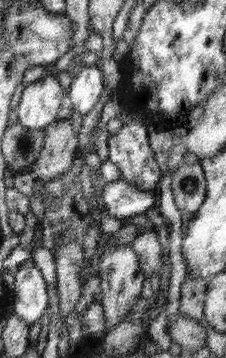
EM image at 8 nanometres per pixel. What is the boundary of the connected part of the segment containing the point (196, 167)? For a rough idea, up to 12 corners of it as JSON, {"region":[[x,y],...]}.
{"region":[[182,162],[171,175],[176,206],[199,212],[207,198],[202,167]]}

